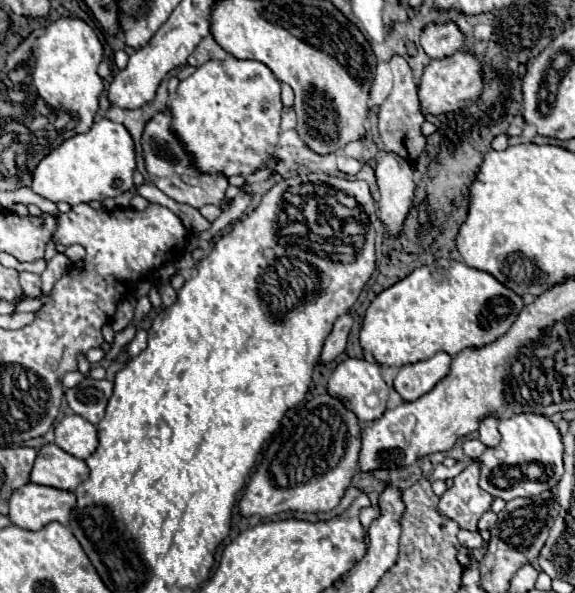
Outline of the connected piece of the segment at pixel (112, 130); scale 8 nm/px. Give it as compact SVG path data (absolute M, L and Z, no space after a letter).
M100 119L88 133L66 139L58 149L54 149L38 163L32 179L32 189L54 203L66 201L68 205L78 205L104 201L108 197L130 191L134 187L134 171L136 149L128 129L110 119Z

